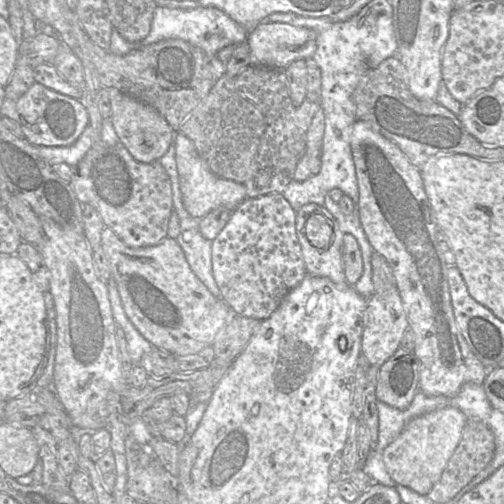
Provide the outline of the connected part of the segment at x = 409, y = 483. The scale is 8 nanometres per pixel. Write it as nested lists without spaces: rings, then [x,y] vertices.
[[[445,407],[410,420],[399,436],[382,451],[390,477],[420,495],[427,495],[440,479],[457,447],[466,420],[467,417],[454,407]]]

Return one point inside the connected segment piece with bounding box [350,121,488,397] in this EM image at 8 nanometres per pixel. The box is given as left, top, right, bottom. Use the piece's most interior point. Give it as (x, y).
(393, 208)

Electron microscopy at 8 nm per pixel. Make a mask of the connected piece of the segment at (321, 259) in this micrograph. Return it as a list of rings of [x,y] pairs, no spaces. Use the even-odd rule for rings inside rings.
[[[315,203],[303,205],[296,214],[296,233],[308,275],[329,278],[335,284],[347,284],[344,273],[343,237],[338,220]]]

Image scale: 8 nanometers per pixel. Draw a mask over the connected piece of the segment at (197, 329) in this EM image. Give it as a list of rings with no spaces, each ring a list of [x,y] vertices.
[[[108,227],[101,238],[125,313],[153,347],[182,356],[213,345],[232,311],[198,279],[176,239],[166,237],[154,246],[131,248]]]

